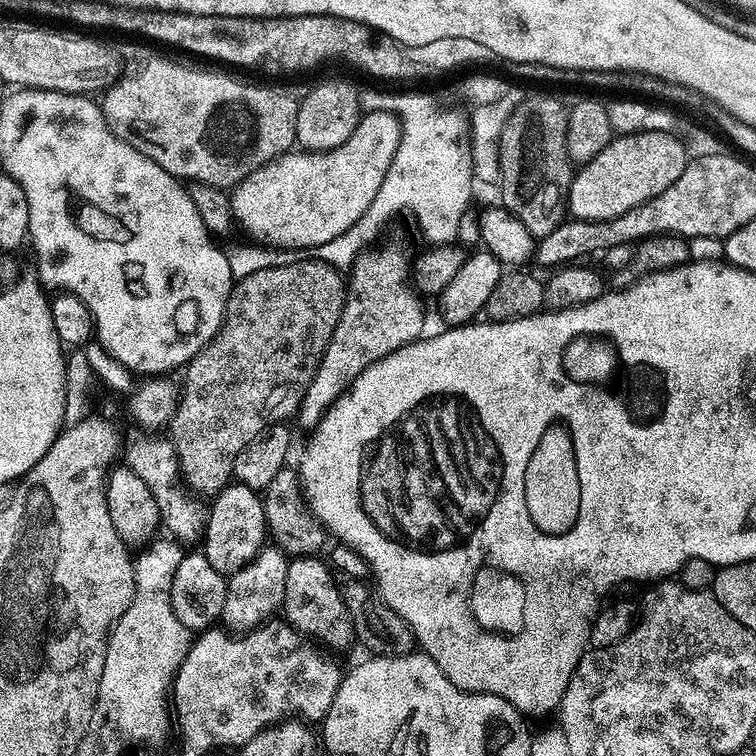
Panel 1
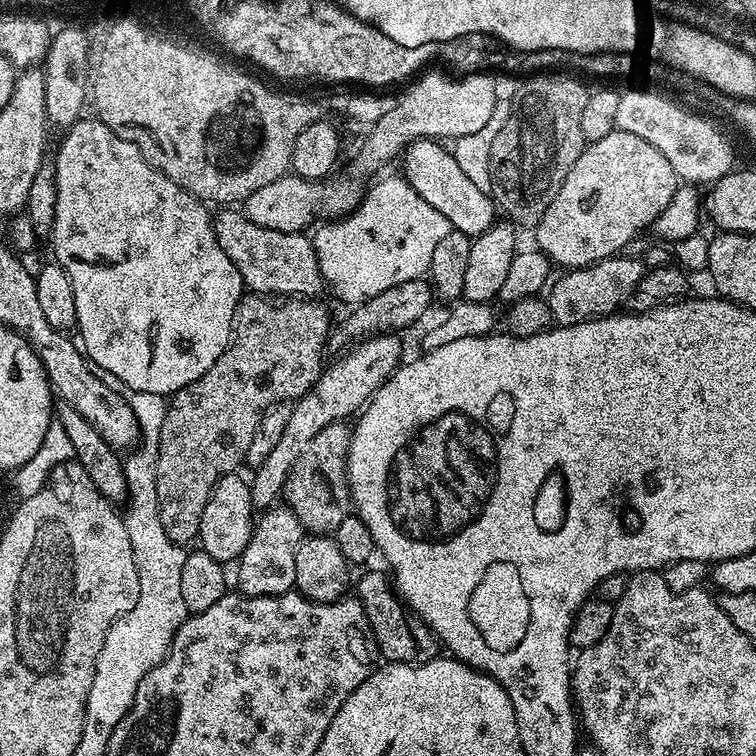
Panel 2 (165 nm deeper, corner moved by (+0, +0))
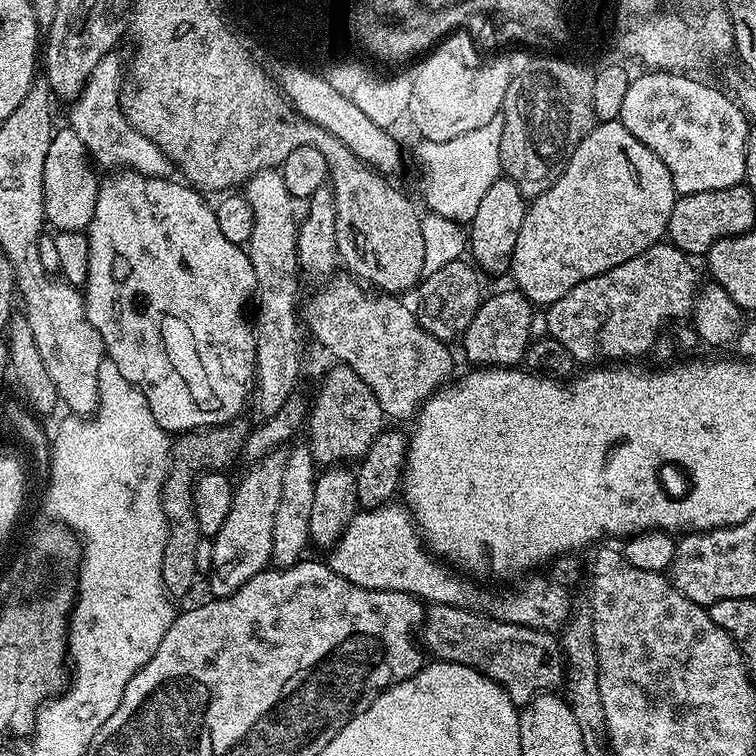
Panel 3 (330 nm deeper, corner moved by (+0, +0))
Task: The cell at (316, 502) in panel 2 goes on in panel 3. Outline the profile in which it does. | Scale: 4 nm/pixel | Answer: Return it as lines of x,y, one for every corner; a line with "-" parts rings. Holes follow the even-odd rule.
336,362
333,365
333,368
324,376
324,385
321,386
316,401
310,404
310,415
306,420
306,432
308,430
306,444
312,450
315,463
320,466
336,466
341,462
359,461
360,457
365,456
370,450
374,438
386,428
384,411
378,398
374,398
370,386
366,386
366,382
362,382
362,378
358,378
358,374
354,374
354,370
349,364

